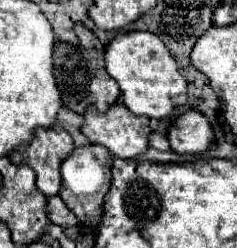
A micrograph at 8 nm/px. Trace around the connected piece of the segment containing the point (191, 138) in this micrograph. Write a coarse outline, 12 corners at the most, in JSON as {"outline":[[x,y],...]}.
{"outline":[[187,111],[169,127],[179,155],[199,155],[215,145],[207,117]]}

